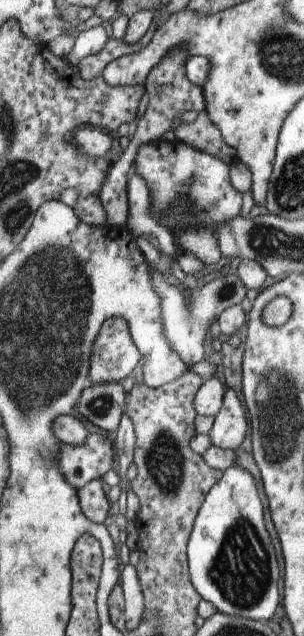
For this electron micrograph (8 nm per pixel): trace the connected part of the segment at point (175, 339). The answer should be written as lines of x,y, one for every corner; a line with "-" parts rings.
150,270
150,285
159,295
160,311
163,321
163,334
174,353
186,364
187,368
203,359
203,340
209,331
209,325
218,314
227,307
239,305
245,296
246,288
241,284
236,274
221,274
216,280
210,281
202,288
191,288
191,302
186,303
183,291
175,286
169,286
167,278
158,271

